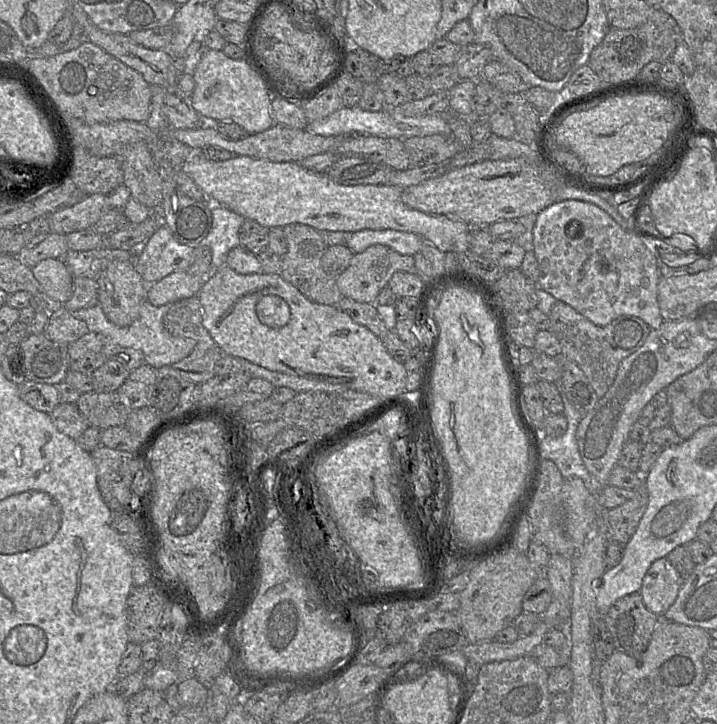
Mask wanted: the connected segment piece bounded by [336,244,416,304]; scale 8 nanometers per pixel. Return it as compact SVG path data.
M372 245L361 253L354 253L347 269L336 278L341 297L356 302L374 304L380 291L388 286L396 272L416 273L414 257L401 255L385 245Z

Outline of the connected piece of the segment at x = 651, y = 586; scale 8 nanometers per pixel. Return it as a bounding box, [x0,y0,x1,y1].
[640,557,684,617]

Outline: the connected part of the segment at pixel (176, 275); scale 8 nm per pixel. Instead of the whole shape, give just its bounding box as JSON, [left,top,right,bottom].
[146,270,205,306]

